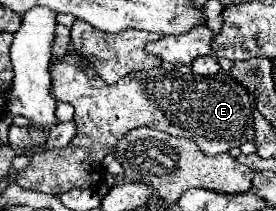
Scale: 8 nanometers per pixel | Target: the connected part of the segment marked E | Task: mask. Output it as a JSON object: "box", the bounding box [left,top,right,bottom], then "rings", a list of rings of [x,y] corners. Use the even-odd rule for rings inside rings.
{"box":[16,54,254,194],"rings":[[[68,54],[62,64],[52,66],[52,94],[54,98],[60,98],[64,102],[70,102],[76,110],[74,124],[76,124],[76,136],[72,142],[63,149],[48,150],[42,153],[35,153],[30,156],[30,162],[24,170],[16,172],[16,182],[26,190],[46,192],[46,194],[62,194],[74,188],[97,189],[98,184],[104,178],[104,166],[102,160],[116,148],[118,140],[130,132],[132,128],[150,126],[162,132],[168,132],[172,136],[188,136],[198,142],[198,146],[206,154],[220,154],[228,152],[232,148],[242,146],[248,140],[254,140],[254,116],[252,116],[252,104],[248,92],[236,82],[230,80],[230,76],[218,72],[214,76],[196,76],[196,74],[180,74],[176,70],[142,70],[134,72],[116,84],[106,84],[100,80],[92,70],[84,68],[76,56]]]}

